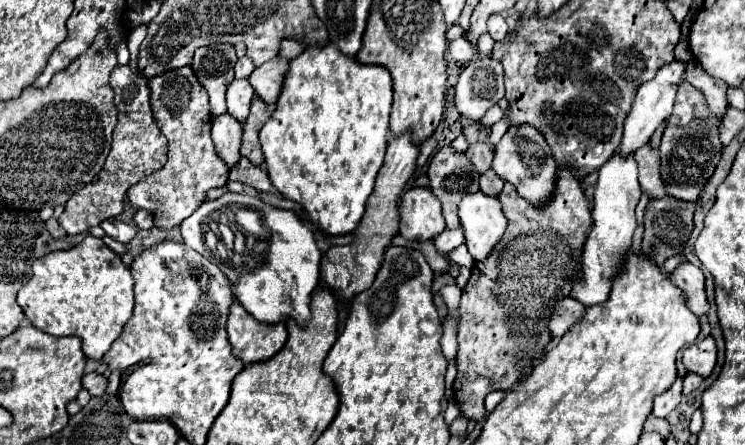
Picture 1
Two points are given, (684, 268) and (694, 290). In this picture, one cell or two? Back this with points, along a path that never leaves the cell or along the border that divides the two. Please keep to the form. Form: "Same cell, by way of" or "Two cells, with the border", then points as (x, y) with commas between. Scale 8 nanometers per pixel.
Same cell, by way of (691, 279)

